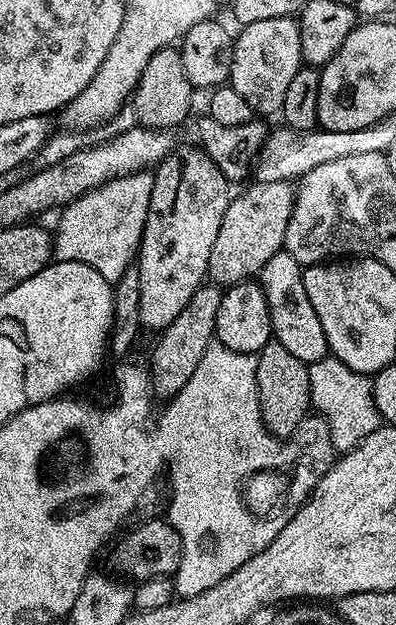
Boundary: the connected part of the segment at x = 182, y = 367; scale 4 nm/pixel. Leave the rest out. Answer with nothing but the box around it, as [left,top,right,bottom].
[151,283,224,399]

